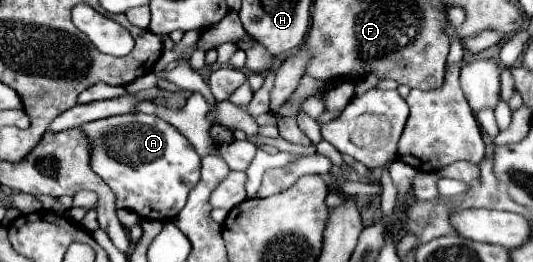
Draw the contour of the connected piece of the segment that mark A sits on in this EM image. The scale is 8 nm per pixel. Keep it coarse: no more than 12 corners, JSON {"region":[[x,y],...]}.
{"region":[[150,114],[82,124],[116,208],[172,220],[200,156]]}

